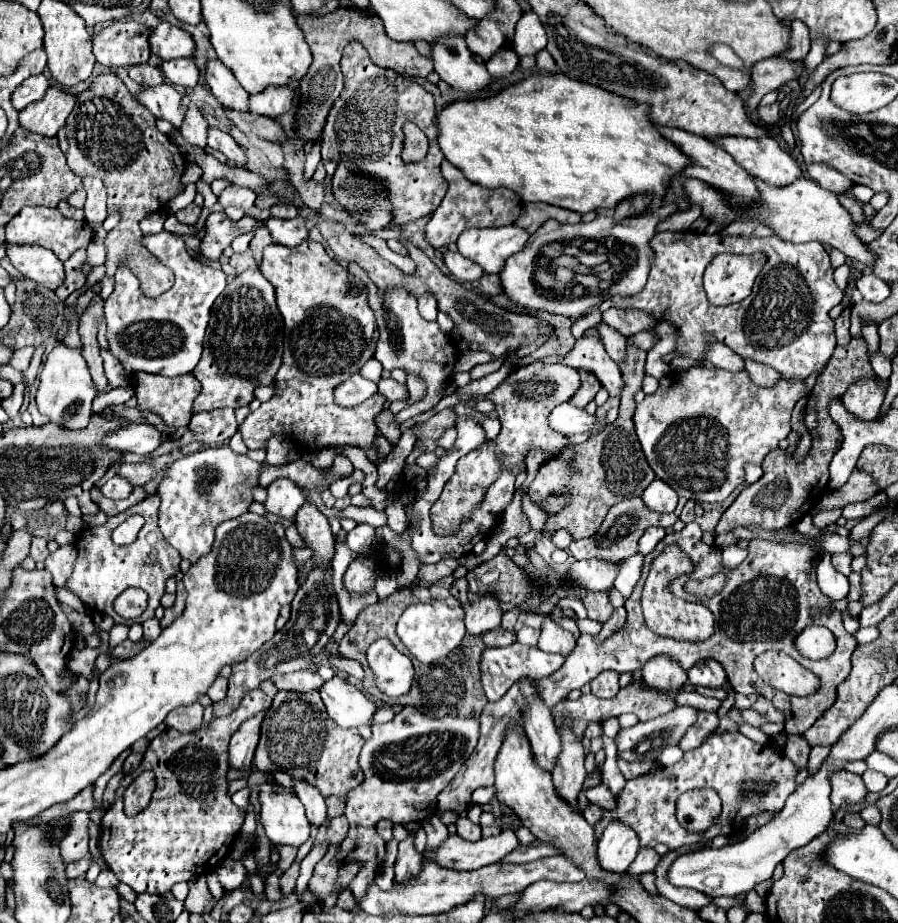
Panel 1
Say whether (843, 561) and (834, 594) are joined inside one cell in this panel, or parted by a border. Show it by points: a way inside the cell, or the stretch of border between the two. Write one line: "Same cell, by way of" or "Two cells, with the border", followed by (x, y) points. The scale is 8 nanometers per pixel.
Two cells, with the border (831, 555), (831, 563), (833, 564), (833, 567), (835, 567), (835, 569), (839, 571), (839, 573), (846, 575), (848, 578)

